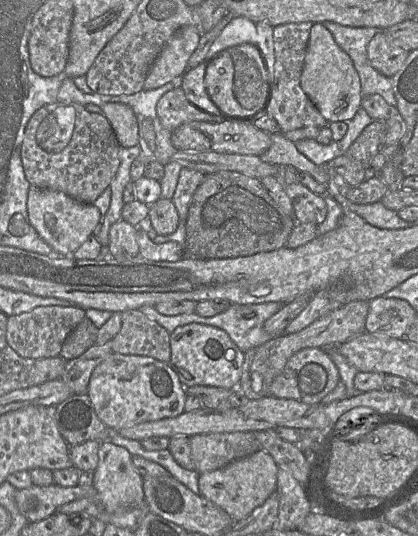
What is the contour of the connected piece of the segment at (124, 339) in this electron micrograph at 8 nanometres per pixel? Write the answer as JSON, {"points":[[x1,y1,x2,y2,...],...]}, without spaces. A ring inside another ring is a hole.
{"points":[[139,309,122,312,121,329,111,341,115,353,170,362,170,333]]}

